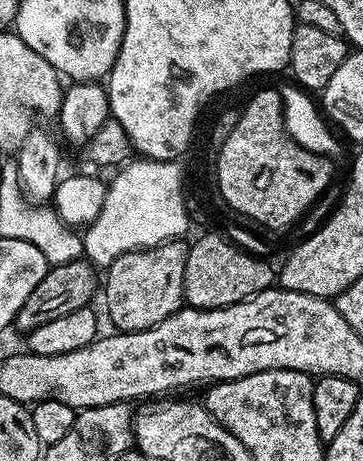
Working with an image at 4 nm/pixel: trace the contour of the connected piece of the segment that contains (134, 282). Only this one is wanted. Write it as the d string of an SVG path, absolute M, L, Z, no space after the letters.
M183 241L158 243L156 247L146 247L140 251L130 251L112 261L106 268L107 284L102 284L101 295L107 298L107 315L111 318L112 328L120 332L144 331L169 317L184 306L183 282L185 281L185 261L188 244Z

